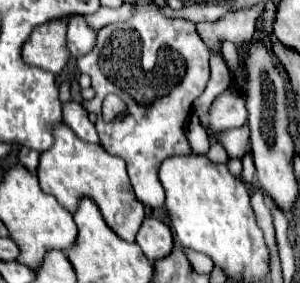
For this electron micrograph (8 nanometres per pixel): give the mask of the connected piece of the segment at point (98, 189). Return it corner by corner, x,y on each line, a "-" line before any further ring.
56,125
52,149
44,151
40,155
38,181
40,181
40,189
44,193
56,197
56,201
60,201
60,205
70,213
74,213
78,209
80,199
84,199
84,197
92,199
98,205
108,227
120,239
134,243
134,237
146,217
146,209
136,199
130,179
126,175
126,163
120,157
108,155
104,151
104,147
100,147
100,145
92,145
92,143
76,139
76,135
70,131
70,127

